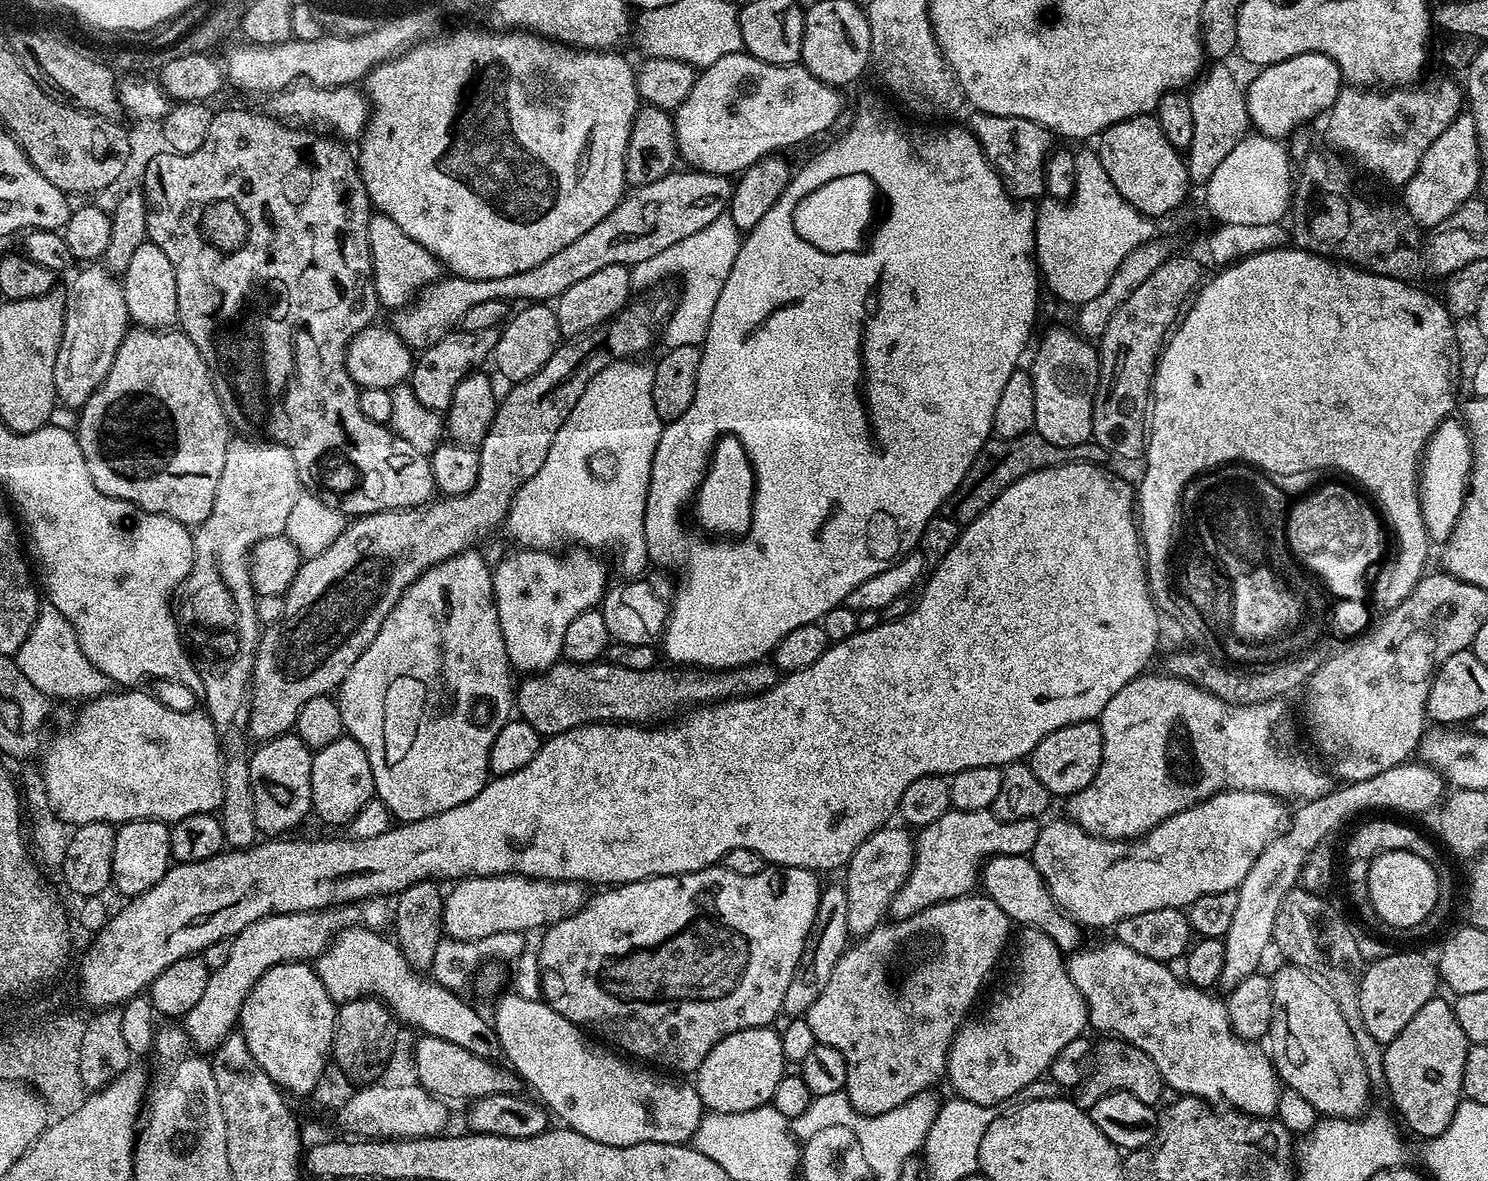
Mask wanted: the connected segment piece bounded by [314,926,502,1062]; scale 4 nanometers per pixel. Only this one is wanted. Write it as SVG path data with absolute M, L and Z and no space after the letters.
M353 926L344 928L336 933L332 938L331 944L315 957L314 967L318 978L322 980L322 986L326 986L326 994L338 1006L350 1002L351 1000L360 1000L364 996L378 998L392 1011L393 1016L401 1025L413 1024L417 1028L417 1033L434 1038L442 1038L446 1042L454 1042L454 1046L462 1046L462 1050L470 1050L470 1054L478 1054L478 1058L496 1062L501 1059L500 1040L496 1037L495 1027L488 1024L463 1000L459 991L446 989L437 984L427 975L416 972L406 962L406 958L400 952L395 939L388 938L383 940L379 931L363 926Z

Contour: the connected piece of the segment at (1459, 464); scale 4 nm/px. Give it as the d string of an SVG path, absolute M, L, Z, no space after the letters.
M1451 416L1436 427L1421 457L1420 505L1423 524L1431 543L1447 543L1464 505L1471 470L1472 440L1468 429L1463 421Z

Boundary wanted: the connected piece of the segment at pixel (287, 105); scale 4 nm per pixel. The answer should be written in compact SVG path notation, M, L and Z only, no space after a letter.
M300 82L285 91L271 93L269 100L272 101L269 102L267 111L285 124L293 126L321 124L328 131L325 133L344 142L349 142L348 140L356 142L364 135L364 127L368 124L370 111L367 95L361 89L359 92L358 89L359 87L356 86L317 88L315 84Z

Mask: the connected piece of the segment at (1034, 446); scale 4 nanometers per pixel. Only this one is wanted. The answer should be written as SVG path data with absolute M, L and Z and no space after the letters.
M1035 430L1022 434L1018 438L990 438L982 446L982 450L974 458L972 465L966 470L966 474L961 478L960 485L952 491L950 498L946 498L942 514L950 518L958 525L969 524L1006 490L1018 478L1026 478L1026 474L1034 474L1043 468L1053 468L1059 464L1098 464L1107 465L1110 460L1110 454L1094 439L1082 442L1078 447L1071 449L1059 448L1046 438L1042 438Z

